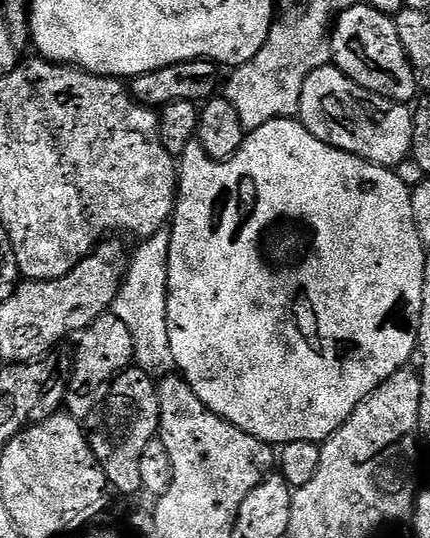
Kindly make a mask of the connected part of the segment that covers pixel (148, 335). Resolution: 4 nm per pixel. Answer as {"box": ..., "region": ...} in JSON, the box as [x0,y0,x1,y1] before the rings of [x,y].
{"box":[110,231,176,379],"region":[[[160,231],[146,238],[136,253],[129,257],[127,272],[117,291],[117,299],[110,307],[133,335],[134,364],[156,379],[176,372],[173,347],[169,347],[169,319],[167,318],[167,284],[169,283],[170,232]]]}

